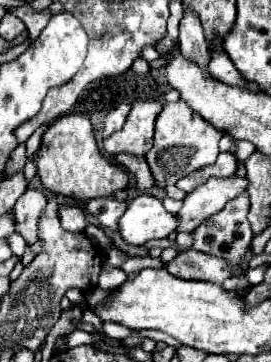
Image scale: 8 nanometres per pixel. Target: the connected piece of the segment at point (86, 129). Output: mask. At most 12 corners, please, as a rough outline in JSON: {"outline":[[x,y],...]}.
{"outline":[[83,114],[43,134],[37,176],[75,200],[113,196],[127,172],[101,156]]}

